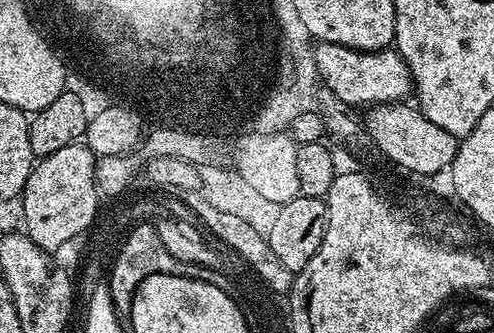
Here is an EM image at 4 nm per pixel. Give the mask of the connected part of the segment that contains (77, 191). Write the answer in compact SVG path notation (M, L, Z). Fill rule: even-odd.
M84 143L63 147L55 155L42 157L34 164L19 204L25 216L24 232L40 249L54 251L72 237L84 234L93 224L99 212L96 166L97 157Z

